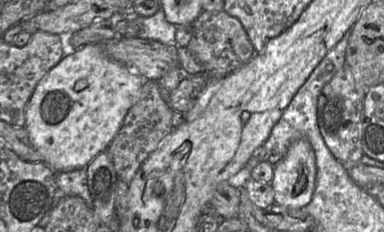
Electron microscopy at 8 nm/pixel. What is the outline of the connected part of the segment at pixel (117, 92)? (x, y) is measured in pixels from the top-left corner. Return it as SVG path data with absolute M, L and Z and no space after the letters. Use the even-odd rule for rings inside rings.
M99 43L87 44L63 56L38 82L26 106L25 128L32 145L42 155L43 162L56 173L87 167L99 153L107 150L119 132L128 111L141 95L143 78L110 58ZM80 79L87 81L87 87L76 91L74 85Z

